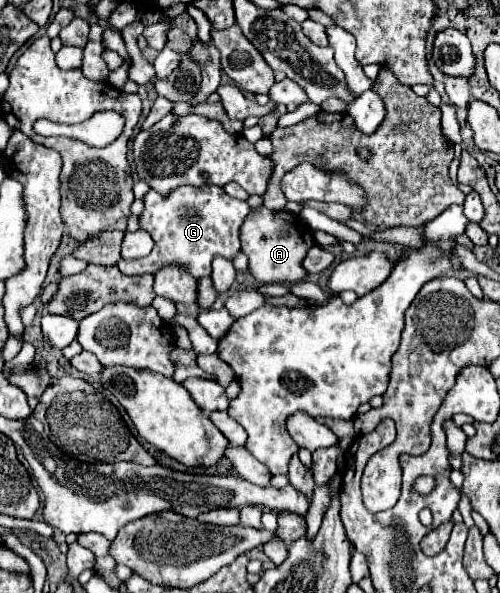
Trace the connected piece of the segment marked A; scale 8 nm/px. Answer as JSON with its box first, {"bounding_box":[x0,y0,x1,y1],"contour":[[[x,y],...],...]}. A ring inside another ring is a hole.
{"bounding_box":[239,206,315,284],"contour":[[[265,206],[251,208],[245,222],[239,228],[241,252],[249,258],[249,272],[263,284],[295,284],[305,280],[307,270],[303,268],[303,258],[307,250],[315,244],[311,228],[297,216],[285,210],[267,210]]]}

